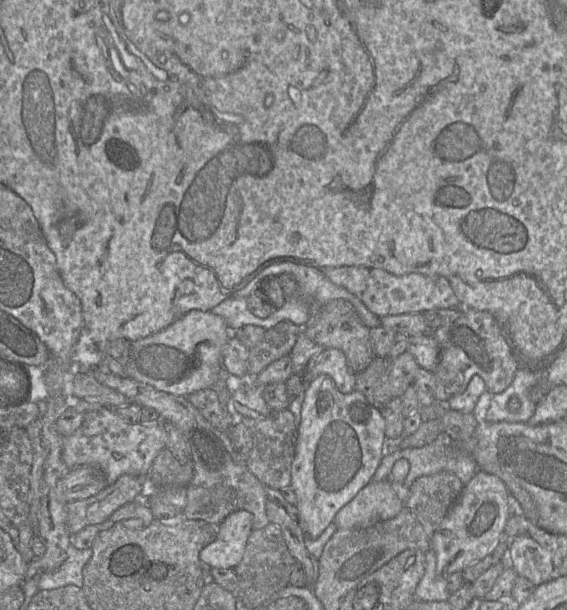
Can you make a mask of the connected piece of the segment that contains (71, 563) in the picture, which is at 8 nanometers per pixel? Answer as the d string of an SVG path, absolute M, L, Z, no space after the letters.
M70 544L67 558L55 571L44 572L38 582L39 591L53 590L67 585L83 586L83 568L92 556L92 549L79 550Z

